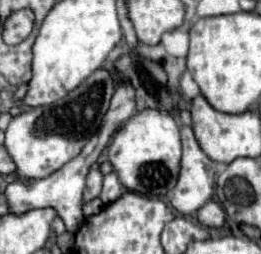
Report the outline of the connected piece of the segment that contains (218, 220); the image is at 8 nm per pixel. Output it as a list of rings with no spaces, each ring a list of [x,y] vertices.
[[[207,202],[203,208],[199,208],[197,220],[207,228],[221,228],[225,222],[225,212],[217,202]]]

